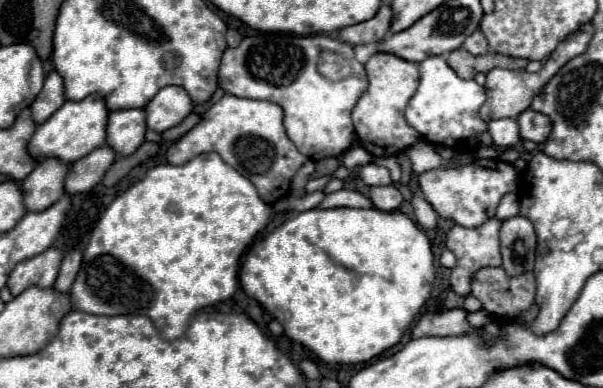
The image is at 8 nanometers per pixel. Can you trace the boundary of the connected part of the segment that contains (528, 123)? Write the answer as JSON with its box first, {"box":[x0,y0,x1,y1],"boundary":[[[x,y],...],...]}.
{"box":[517,110,551,142],"boundary":[[[525,110],[517,118],[519,128],[521,128],[521,138],[523,140],[533,140],[533,142],[545,142],[549,132],[551,132],[551,120],[549,116],[535,112],[535,110]]]}

